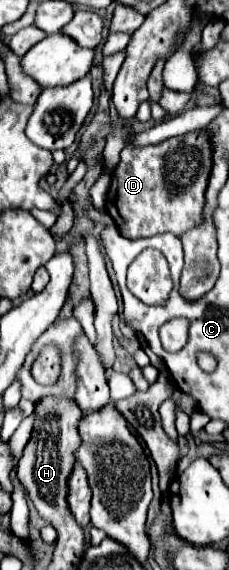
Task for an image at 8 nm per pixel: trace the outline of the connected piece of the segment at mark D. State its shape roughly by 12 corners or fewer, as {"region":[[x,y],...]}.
{"region":[[207,132],[125,146],[107,214],[137,240],[203,222]]}

